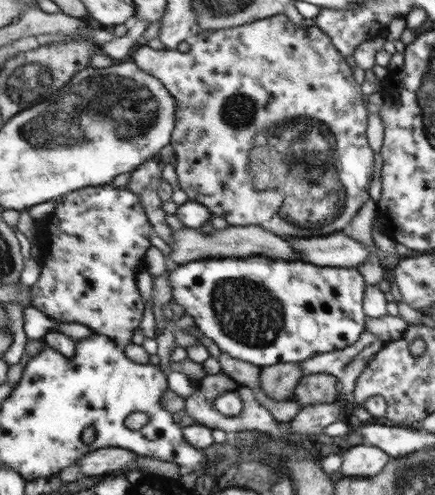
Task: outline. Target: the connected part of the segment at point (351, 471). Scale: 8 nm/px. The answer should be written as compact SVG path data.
M355 445L341 456L339 472L344 477L373 477L383 472L391 457L380 447Z

